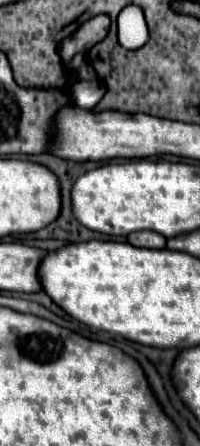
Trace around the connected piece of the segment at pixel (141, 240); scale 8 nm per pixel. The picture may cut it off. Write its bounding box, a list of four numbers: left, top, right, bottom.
[128,230,166,248]

